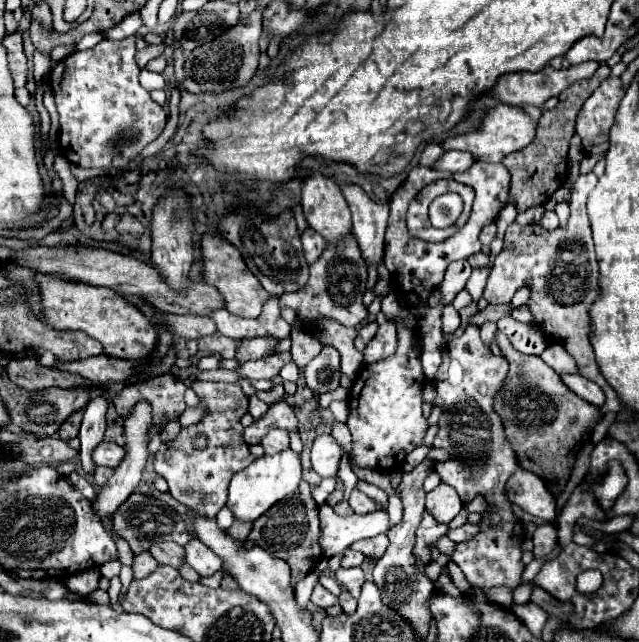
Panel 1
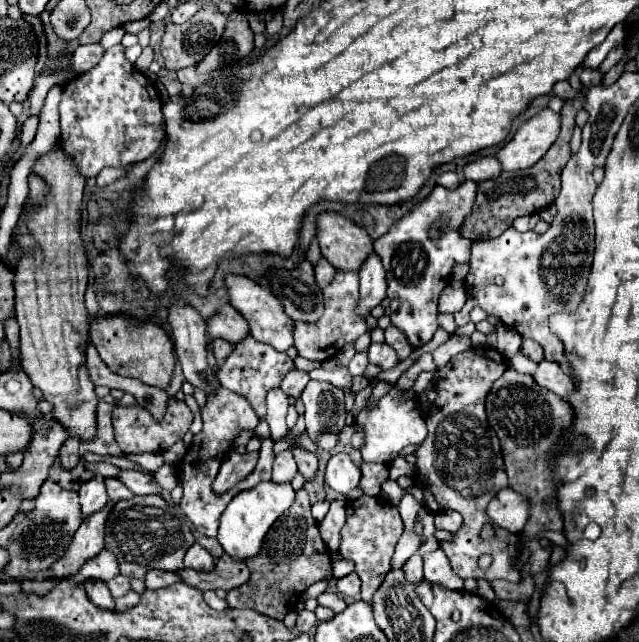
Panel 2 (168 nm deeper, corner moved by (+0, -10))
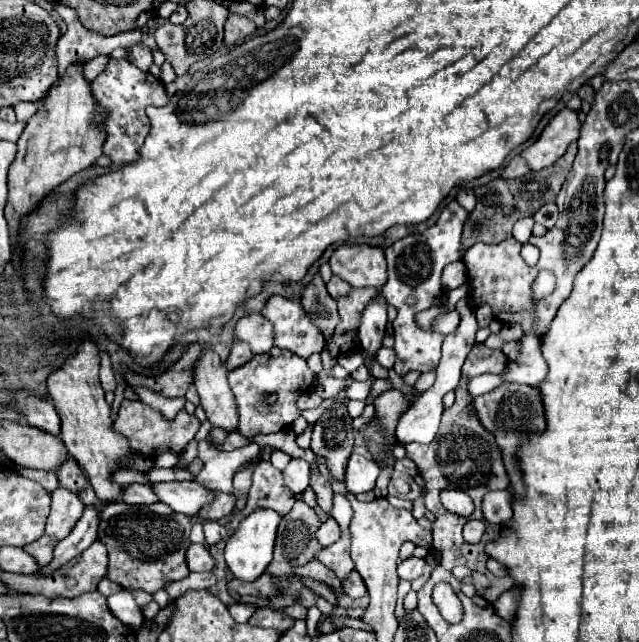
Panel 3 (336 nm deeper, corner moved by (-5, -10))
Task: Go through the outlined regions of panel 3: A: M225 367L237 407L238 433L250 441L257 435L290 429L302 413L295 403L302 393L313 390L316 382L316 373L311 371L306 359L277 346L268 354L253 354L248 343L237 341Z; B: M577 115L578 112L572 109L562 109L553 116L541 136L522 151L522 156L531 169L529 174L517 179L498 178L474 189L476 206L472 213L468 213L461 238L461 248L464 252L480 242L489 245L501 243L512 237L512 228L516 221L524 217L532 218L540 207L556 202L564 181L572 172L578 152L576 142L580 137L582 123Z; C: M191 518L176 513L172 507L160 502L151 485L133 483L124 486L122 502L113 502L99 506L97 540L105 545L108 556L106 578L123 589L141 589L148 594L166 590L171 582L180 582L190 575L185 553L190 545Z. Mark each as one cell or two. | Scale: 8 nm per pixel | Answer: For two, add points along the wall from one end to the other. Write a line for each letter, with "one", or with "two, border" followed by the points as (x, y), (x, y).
A: two, border (254, 354), (243, 365), (228, 371)
B: two, border (575, 142), (571, 142), (565, 152), (552, 164), (531, 170)
C: two, border (122, 502), (134, 505), (147, 505), (159, 502)

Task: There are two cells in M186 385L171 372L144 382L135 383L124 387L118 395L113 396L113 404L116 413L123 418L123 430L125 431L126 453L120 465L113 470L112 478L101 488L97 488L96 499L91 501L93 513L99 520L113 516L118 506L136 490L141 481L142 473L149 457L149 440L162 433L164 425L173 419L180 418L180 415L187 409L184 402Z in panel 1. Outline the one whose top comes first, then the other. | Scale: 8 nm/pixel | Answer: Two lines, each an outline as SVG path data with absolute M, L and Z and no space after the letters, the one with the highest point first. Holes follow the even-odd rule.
M171 372L144 382L124 387L118 395L113 396L116 413L121 418L129 416L132 408L140 401L147 402L152 407L152 426L148 430L148 439L162 433L164 425L180 415L187 409L184 402L186 385Z
M140 401L135 407L132 408L129 416L123 418L123 430L125 431L125 448L126 453L120 465L116 466L113 470L112 478L109 478L108 483L101 488L97 488L96 499L91 501L93 513L99 520L113 516L118 506L136 490L141 481L142 473L149 457L148 449L148 430L152 426L152 407L144 401Z

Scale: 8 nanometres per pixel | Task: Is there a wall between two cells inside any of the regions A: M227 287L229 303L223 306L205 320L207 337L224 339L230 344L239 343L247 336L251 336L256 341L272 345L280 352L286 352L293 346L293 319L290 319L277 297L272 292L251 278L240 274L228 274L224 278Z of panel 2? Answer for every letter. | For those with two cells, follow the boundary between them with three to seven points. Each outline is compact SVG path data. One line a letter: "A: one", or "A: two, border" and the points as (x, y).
A: two, border (228, 304), (246, 321), (249, 335)

